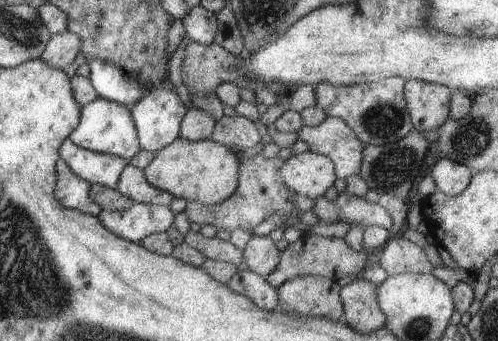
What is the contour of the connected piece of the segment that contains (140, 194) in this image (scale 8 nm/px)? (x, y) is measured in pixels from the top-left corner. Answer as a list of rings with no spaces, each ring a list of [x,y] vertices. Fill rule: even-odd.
[[[129,162],[120,173],[116,189],[134,203],[169,206],[173,196],[163,190],[154,188],[145,178],[143,170]]]

